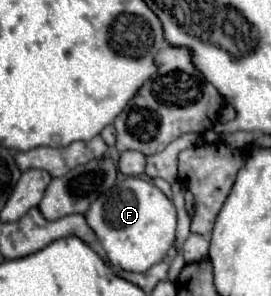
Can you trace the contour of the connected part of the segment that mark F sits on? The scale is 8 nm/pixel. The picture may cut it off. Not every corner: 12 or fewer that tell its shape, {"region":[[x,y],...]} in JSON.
{"region":[[148,179],[100,195],[86,221],[126,271],[176,239],[176,209]]}

